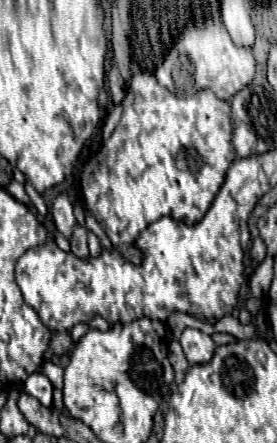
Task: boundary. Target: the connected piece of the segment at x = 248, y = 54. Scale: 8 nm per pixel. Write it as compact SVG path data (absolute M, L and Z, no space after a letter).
M211 18L211 20L203 20L199 24L189 26L181 36L181 44L183 44L183 50L189 54L191 62L195 64L197 90L211 88L219 98L229 100L235 92L239 92L241 88L251 84L251 80L255 76L253 52L251 52L251 48L235 46L233 40L229 38L227 28L223 26L223 22Z

